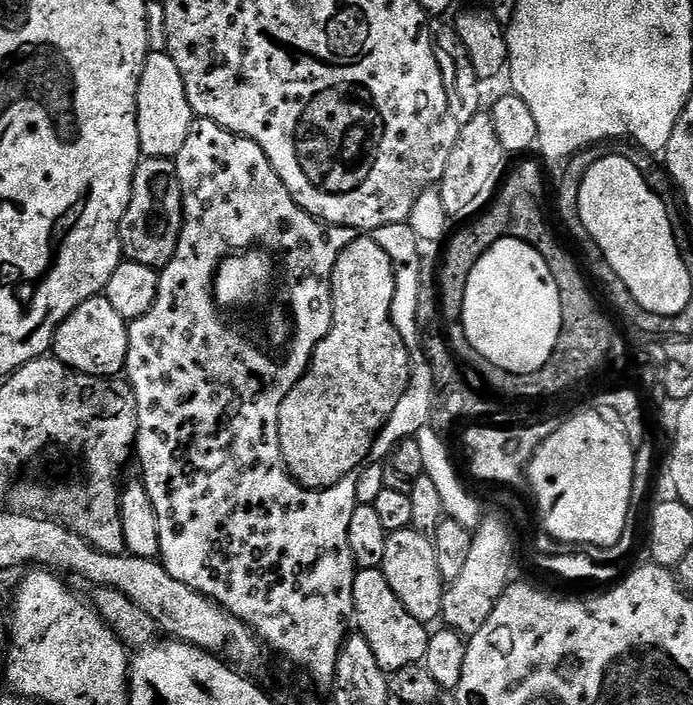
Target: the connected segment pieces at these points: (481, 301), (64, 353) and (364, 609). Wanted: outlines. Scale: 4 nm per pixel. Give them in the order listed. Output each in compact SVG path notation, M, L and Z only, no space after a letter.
M499 240L478 258L474 270L470 270L470 282L466 282L464 291L463 325L466 338L470 338L470 346L494 362L507 372L514 374L530 374L542 370L552 357L552 351L562 330L564 307L558 294L558 282L550 270L550 266L542 258L537 248L531 248L527 240Z
M103 294L92 296L86 302L82 302L82 306L78 306L58 326L56 336L52 339L51 355L66 366L91 376L119 377L125 371L124 363L128 357L128 325L129 321L124 320L122 314L114 310L114 306L110 306L110 302Z
M361 568L354 578L354 624L358 627L359 635L370 642L370 650L374 650L374 658L378 658L378 666L382 666L385 674L391 674L408 668L412 664L420 664L426 654L429 629L414 618L402 602L398 602L398 594L390 590L390 582L386 582L380 568Z

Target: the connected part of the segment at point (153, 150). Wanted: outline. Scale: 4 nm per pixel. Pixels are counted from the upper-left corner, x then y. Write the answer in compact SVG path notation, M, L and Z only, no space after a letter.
M149 51L142 66L142 78L138 82L136 105L141 153L144 156L167 160L175 158L178 150L182 150L186 142L186 134L190 134L194 113L186 98L186 86L182 82L182 74L178 74L178 66L167 51Z

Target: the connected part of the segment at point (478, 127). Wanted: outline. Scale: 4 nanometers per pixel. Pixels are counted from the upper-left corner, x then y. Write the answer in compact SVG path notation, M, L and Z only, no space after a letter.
M481 110L474 118L470 118L470 122L461 124L458 142L454 142L454 150L450 150L450 162L446 162L446 170L438 185L449 221L467 222L479 217L491 205L505 179L508 160L509 153L505 152L498 138L491 111Z

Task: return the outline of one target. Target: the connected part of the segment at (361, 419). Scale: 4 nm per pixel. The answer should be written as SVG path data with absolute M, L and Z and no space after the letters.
M368 234L357 235L342 250L342 254L338 256L338 261L335 262L334 270L332 271L332 325L330 326L330 334L326 334L326 338L322 338L322 342L317 346L316 352L312 356L312 365L294 386L294 390L290 390L290 394L286 394L286 398L280 407L280 441L282 442L284 461L288 467L288 473L297 482L303 484L305 488L313 490L329 488L339 482L340 479L345 478L351 471L359 469L367 461L376 436L379 435L387 421L398 412L398 402L406 394L408 384L411 382L414 360L402 338L399 336L398 330L395 329L394 322L391 320L391 302L394 299L394 294L395 268L389 254L386 253L386 250L382 249L381 244L375 240L375 237Z

